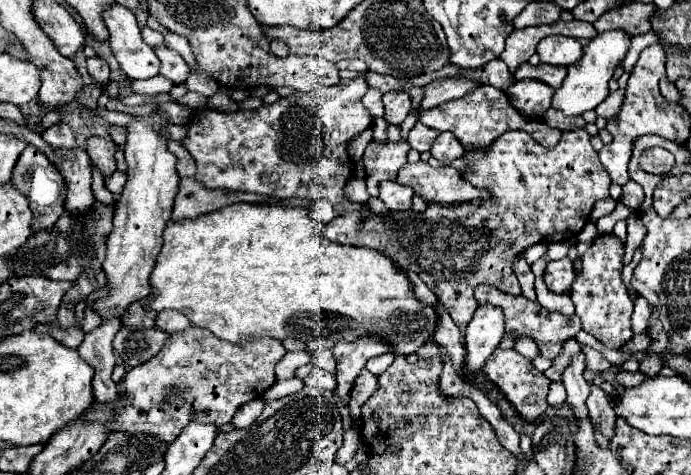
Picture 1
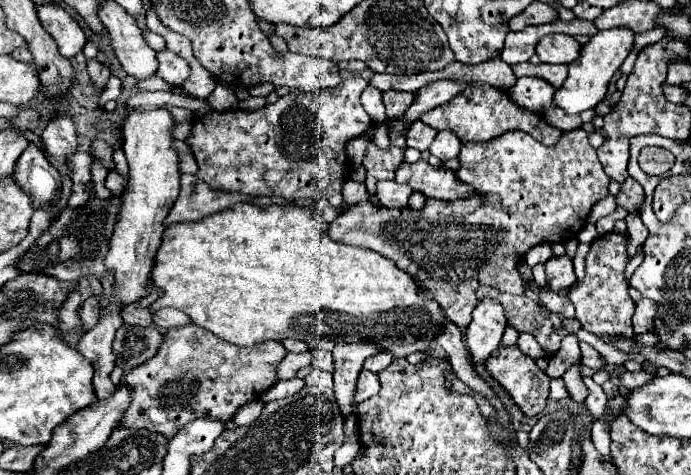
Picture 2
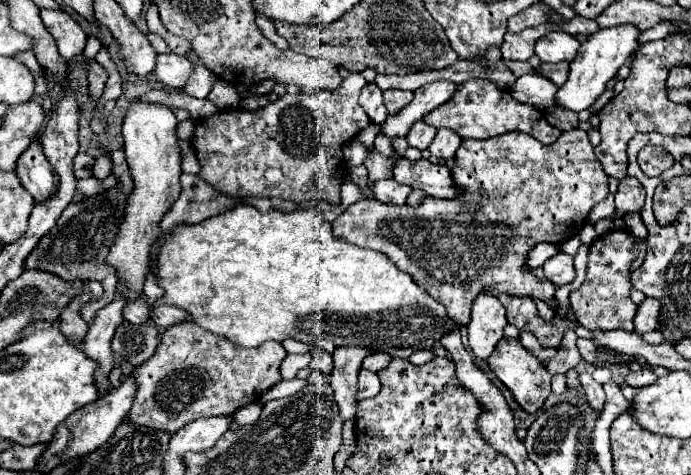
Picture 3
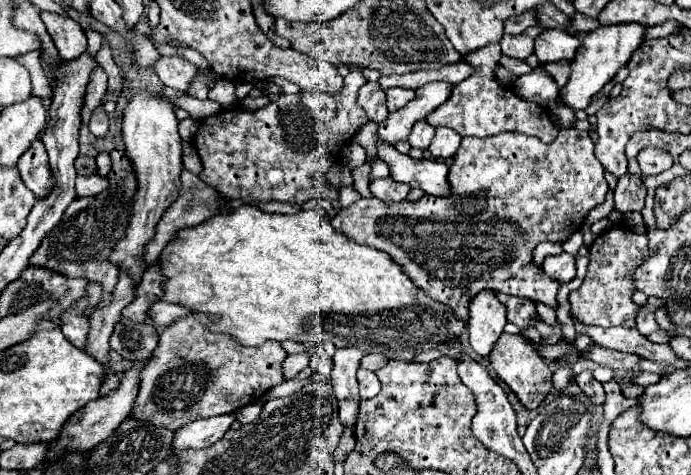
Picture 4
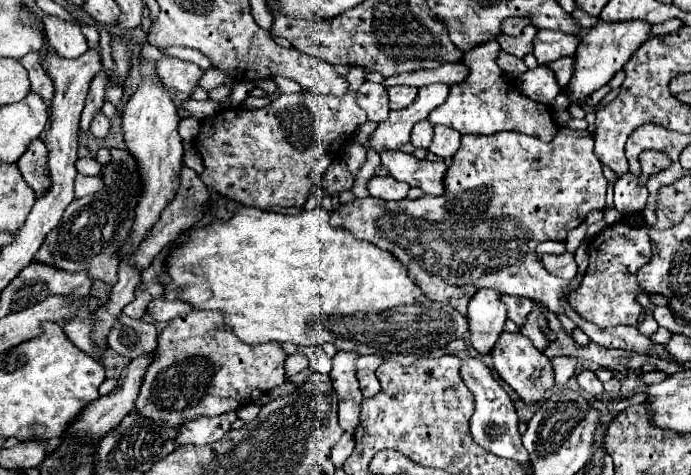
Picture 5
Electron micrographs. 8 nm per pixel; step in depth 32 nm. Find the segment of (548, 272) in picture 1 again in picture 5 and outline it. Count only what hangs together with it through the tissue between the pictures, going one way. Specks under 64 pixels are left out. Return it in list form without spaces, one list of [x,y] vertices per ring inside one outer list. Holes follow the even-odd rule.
[[[564,252],[560,256],[542,256],[542,264],[544,268],[552,274],[552,276],[560,276],[560,278],[574,278],[576,276],[576,262],[574,256]]]

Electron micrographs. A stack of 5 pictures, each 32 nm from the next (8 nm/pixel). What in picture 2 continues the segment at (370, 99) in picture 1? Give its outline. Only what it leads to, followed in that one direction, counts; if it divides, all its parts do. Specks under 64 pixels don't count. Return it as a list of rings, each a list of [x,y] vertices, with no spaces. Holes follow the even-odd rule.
[[[368,86],[366,90],[364,90],[364,94],[362,94],[362,106],[364,106],[364,110],[368,110],[368,114],[372,116],[372,120],[374,122],[382,122],[382,120],[386,120],[386,112],[384,112],[384,104],[382,104],[382,92],[380,90],[376,90],[376,88],[372,88],[372,86]]]

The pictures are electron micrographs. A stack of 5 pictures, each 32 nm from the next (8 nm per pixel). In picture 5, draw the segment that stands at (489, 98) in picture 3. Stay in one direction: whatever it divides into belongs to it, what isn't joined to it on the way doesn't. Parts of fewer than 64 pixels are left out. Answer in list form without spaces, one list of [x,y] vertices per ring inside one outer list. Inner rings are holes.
[[[494,40],[492,44],[484,44],[484,48],[474,48],[472,52],[466,52],[462,62],[470,66],[470,76],[454,84],[450,88],[448,100],[430,112],[428,122],[432,126],[448,126],[458,130],[460,134],[496,134],[502,130],[514,130],[514,132],[526,132],[534,138],[540,138],[542,142],[552,142],[558,126],[552,120],[552,112],[548,106],[538,104],[534,100],[528,100],[514,82],[506,82],[496,58],[500,54],[500,44]]]

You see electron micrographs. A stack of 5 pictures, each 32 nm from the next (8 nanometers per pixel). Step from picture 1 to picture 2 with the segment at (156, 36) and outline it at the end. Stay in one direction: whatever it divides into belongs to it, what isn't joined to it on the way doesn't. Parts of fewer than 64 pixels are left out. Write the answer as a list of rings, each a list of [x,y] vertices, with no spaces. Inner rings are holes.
[[[146,29],[143,31],[143,36],[147,44],[156,52],[166,49],[164,38],[161,35]]]

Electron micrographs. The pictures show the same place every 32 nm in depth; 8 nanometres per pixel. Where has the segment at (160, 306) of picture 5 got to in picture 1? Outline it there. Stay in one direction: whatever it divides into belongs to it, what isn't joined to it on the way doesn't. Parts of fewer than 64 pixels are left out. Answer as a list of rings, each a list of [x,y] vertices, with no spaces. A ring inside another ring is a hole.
[[[168,310],[168,312],[160,312],[160,314],[158,314],[156,326],[158,326],[160,330],[168,332],[168,334],[174,334],[174,332],[182,332],[182,330],[190,328],[190,320],[188,320],[184,314],[180,314],[180,312]]]

